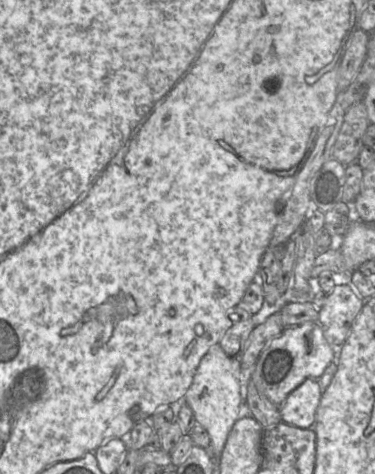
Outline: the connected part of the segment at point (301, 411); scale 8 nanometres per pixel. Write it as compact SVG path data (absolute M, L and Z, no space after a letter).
M306 379L279 406L281 422L303 429L313 428L322 394L317 379Z

